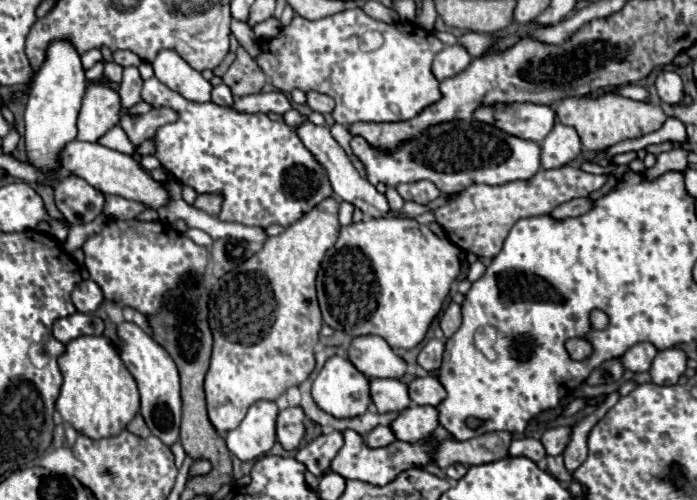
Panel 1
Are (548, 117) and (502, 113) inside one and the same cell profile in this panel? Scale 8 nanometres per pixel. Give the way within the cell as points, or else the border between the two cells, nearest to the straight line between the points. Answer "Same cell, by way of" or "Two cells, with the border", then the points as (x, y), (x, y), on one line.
Same cell, by way of (517, 114)

